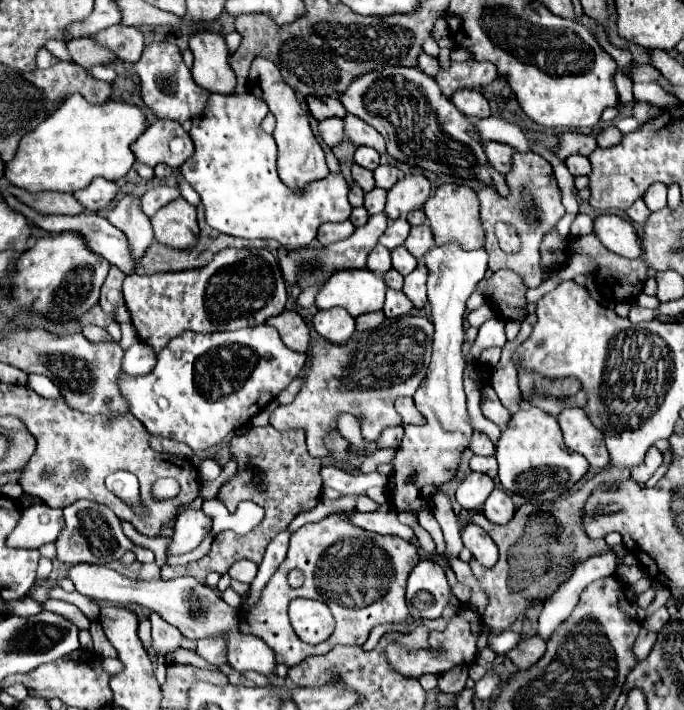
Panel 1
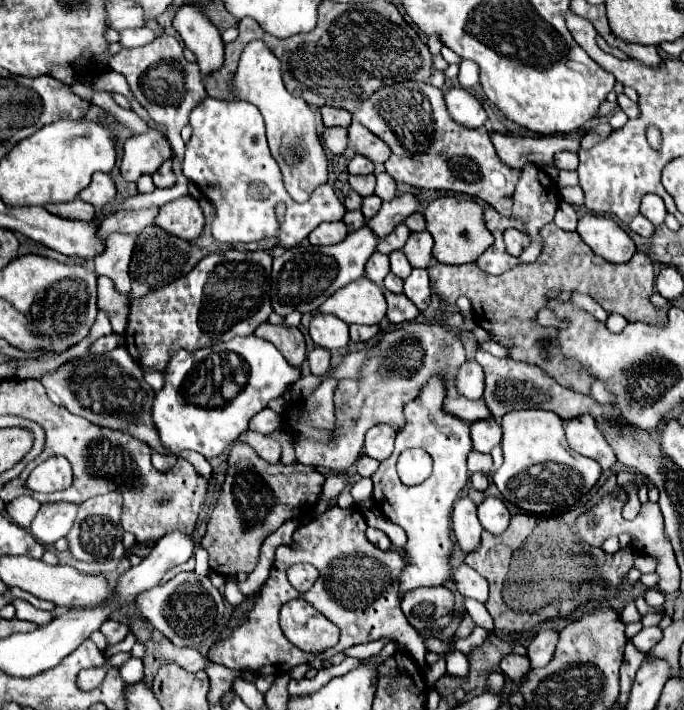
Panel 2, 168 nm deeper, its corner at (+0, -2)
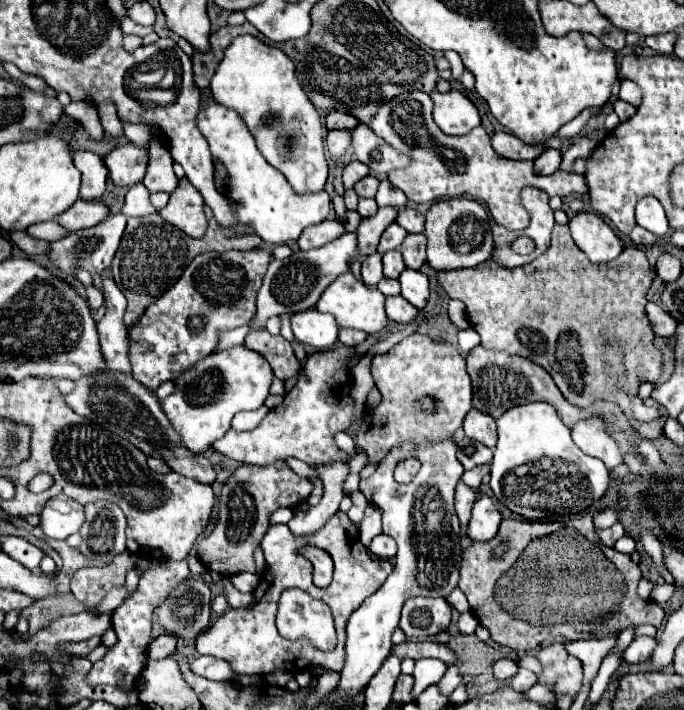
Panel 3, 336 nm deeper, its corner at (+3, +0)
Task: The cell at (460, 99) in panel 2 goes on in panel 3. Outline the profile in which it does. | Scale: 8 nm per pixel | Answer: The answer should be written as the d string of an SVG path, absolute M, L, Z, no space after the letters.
M432 92L430 96L434 102L434 122L444 134L462 136L480 126L480 114L476 106L462 92Z

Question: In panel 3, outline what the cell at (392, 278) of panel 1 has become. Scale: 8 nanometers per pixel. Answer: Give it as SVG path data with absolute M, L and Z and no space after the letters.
M382 278L380 284L378 284L378 290L384 296L398 296L400 294L400 282L392 280L392 278Z

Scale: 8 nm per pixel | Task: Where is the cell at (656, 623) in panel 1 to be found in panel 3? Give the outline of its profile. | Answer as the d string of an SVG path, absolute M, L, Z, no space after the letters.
M638 636L632 640L632 644L624 650L624 660L628 664L638 664L638 662L644 662L648 660L648 654L652 654L656 646L656 638L650 638L650 636Z

